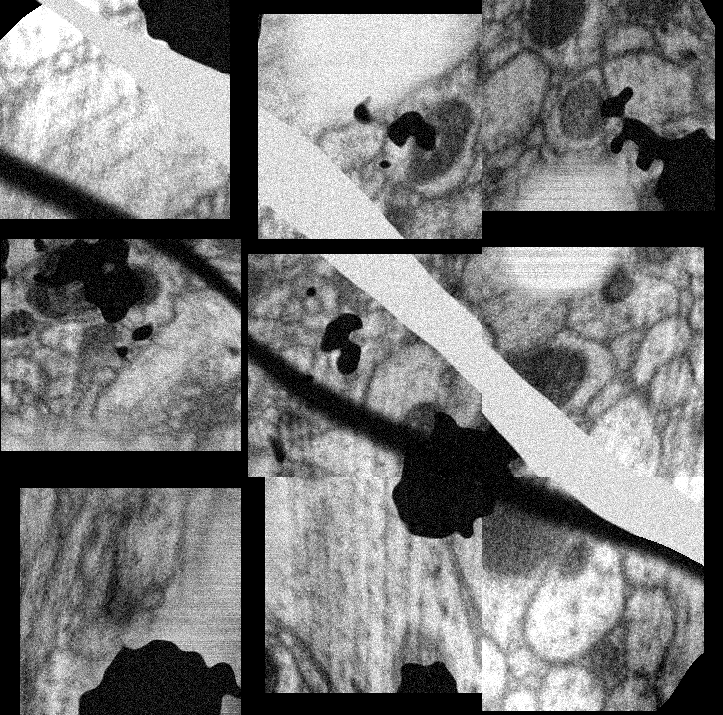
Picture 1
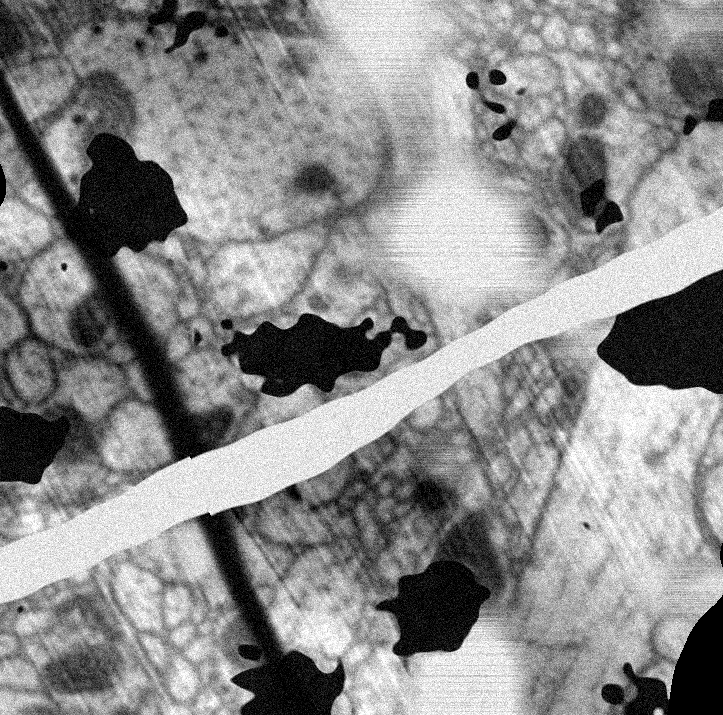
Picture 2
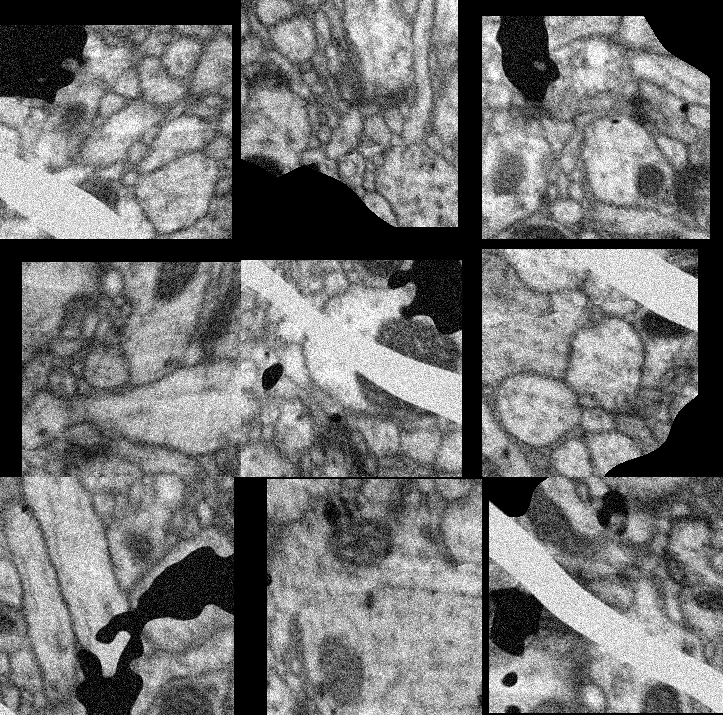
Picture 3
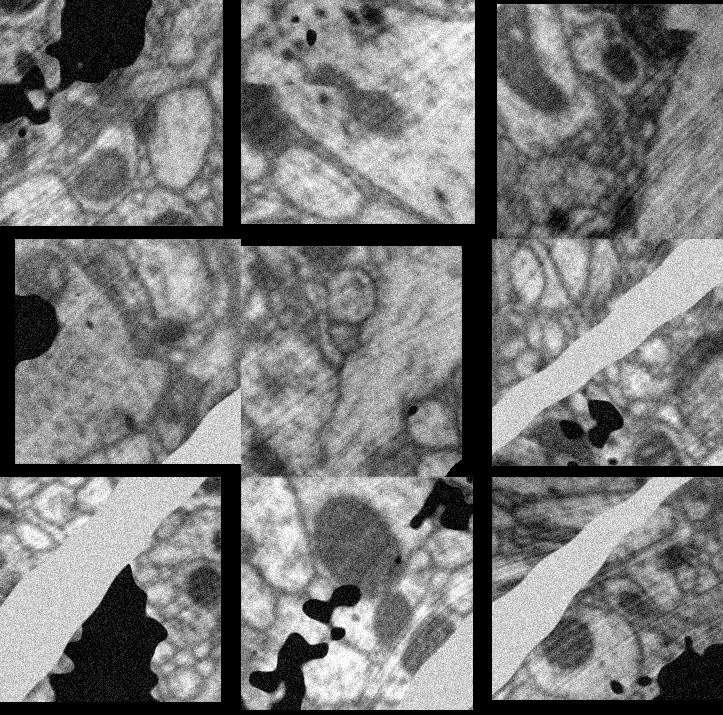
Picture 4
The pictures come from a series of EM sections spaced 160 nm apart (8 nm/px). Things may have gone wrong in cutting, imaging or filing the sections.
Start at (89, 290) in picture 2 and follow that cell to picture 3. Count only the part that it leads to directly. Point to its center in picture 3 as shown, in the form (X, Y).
(606, 365)

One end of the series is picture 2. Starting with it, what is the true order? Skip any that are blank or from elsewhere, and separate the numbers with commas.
2, 1, 4, 3

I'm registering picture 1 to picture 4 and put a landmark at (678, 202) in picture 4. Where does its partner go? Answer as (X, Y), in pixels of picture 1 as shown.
(121, 202)

